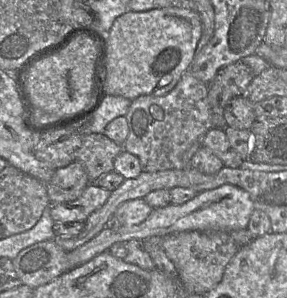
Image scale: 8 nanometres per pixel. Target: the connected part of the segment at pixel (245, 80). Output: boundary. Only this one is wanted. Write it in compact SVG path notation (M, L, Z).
M242 61L221 68L208 83L207 100L211 111L211 127L225 129L224 107L235 96L244 95L254 78L250 67Z

